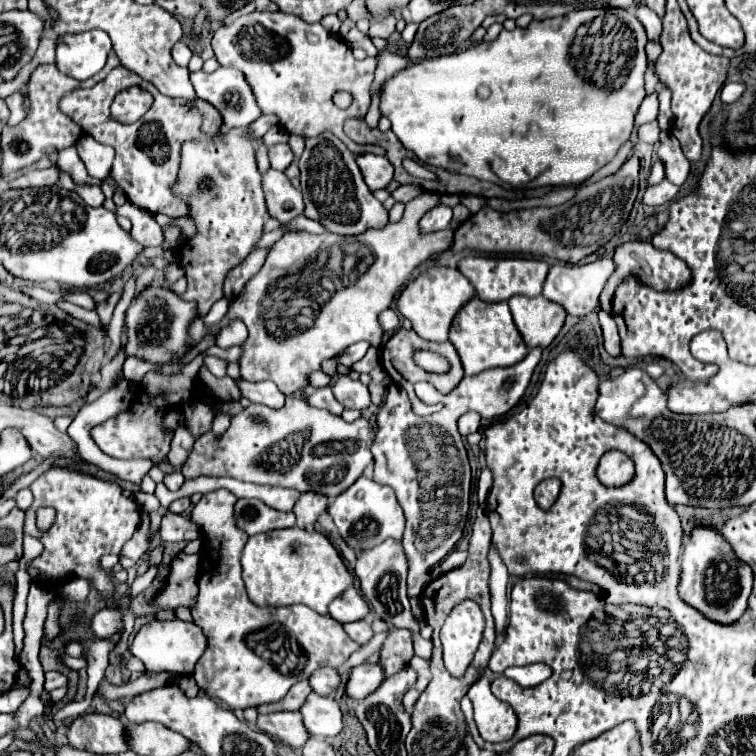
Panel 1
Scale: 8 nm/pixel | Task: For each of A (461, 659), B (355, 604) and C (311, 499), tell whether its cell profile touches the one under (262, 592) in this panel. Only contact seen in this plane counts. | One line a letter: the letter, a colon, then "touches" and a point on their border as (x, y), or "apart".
A: apart
B: touches (336, 599)
C: touches (304, 527)

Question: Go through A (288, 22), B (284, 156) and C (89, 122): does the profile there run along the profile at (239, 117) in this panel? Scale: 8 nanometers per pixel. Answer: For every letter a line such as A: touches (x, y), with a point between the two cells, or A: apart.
A: touches (247, 83)
B: apart
C: touches (215, 107)

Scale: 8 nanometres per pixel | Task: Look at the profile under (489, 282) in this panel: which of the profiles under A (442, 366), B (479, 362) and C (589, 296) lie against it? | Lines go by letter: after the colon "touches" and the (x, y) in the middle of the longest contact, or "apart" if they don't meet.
A: apart
B: touches (488, 302)
C: touches (545, 279)

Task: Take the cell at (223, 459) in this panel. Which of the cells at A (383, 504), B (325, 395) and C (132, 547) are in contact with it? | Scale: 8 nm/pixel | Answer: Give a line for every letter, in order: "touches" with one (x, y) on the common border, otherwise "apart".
A: touches (350, 485)
B: touches (321, 407)
C: apart

